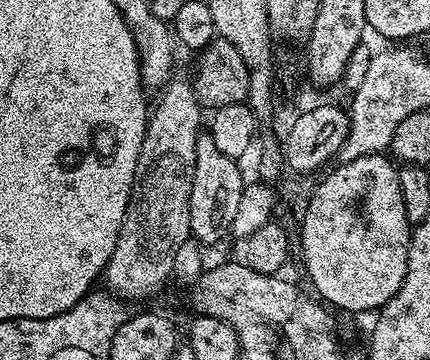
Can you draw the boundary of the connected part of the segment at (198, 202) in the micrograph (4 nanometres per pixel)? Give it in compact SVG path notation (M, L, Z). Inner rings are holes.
M207 130L201 131L194 160L194 186L190 190L190 226L192 236L201 245L216 244L232 231L234 214L238 214L238 202L242 202L246 183L246 177L240 173L240 166L237 161L226 158L222 150L218 150Z

